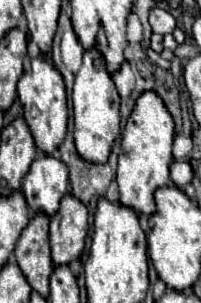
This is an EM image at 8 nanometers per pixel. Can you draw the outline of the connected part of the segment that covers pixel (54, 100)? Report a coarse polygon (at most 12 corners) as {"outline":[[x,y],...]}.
{"outline":[[41,53],[17,83],[35,145],[51,155],[67,133],[67,91]]}

